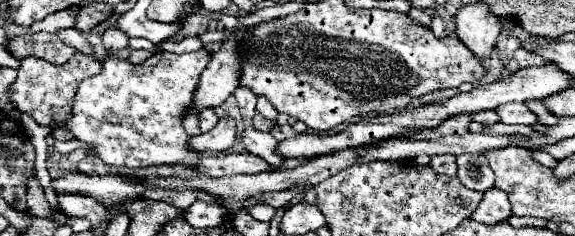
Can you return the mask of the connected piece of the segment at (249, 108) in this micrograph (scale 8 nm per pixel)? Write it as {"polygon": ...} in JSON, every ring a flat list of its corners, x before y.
{"polygon":[[239,87,233,95,235,95,237,103,239,103,241,117,243,117,245,121,251,121,251,119,253,119,253,115,255,115,255,103,257,103,255,95,253,95,249,89,241,89,241,87]]}

